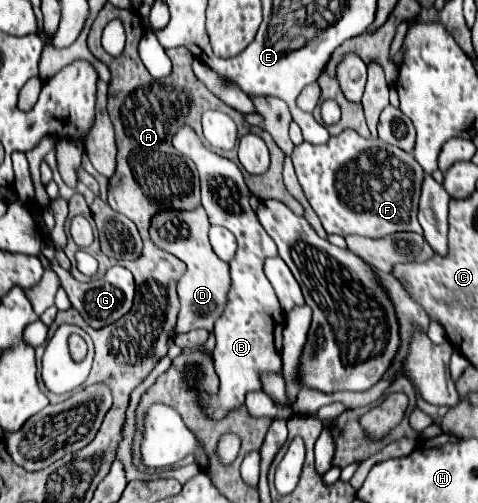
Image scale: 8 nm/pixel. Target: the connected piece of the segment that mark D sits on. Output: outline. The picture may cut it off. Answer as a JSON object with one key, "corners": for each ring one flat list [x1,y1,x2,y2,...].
{"corners":[[196,208,190,212,174,212,174,210,164,210,160,212,150,226,150,236,152,242,158,248,164,248,166,252,172,252,176,258,186,262,188,270,178,282,178,296,180,296,180,314,178,314,178,332,188,332,194,328,206,328,212,330,214,322,220,318,224,312,226,304,226,294,230,290,230,266,228,262,220,260,208,242,208,216,204,208]]}

